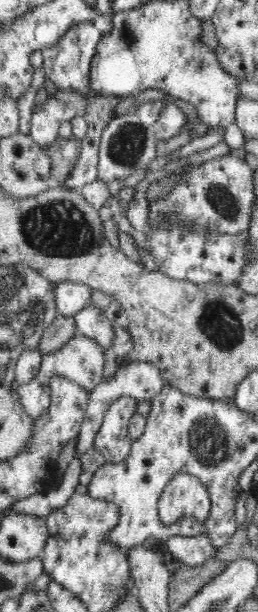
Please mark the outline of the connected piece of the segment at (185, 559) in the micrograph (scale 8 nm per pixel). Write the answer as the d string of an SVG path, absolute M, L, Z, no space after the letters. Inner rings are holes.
M173 536L166 541L169 551L177 557L181 567L192 567L201 565L209 559L215 550L208 537L200 536Z

